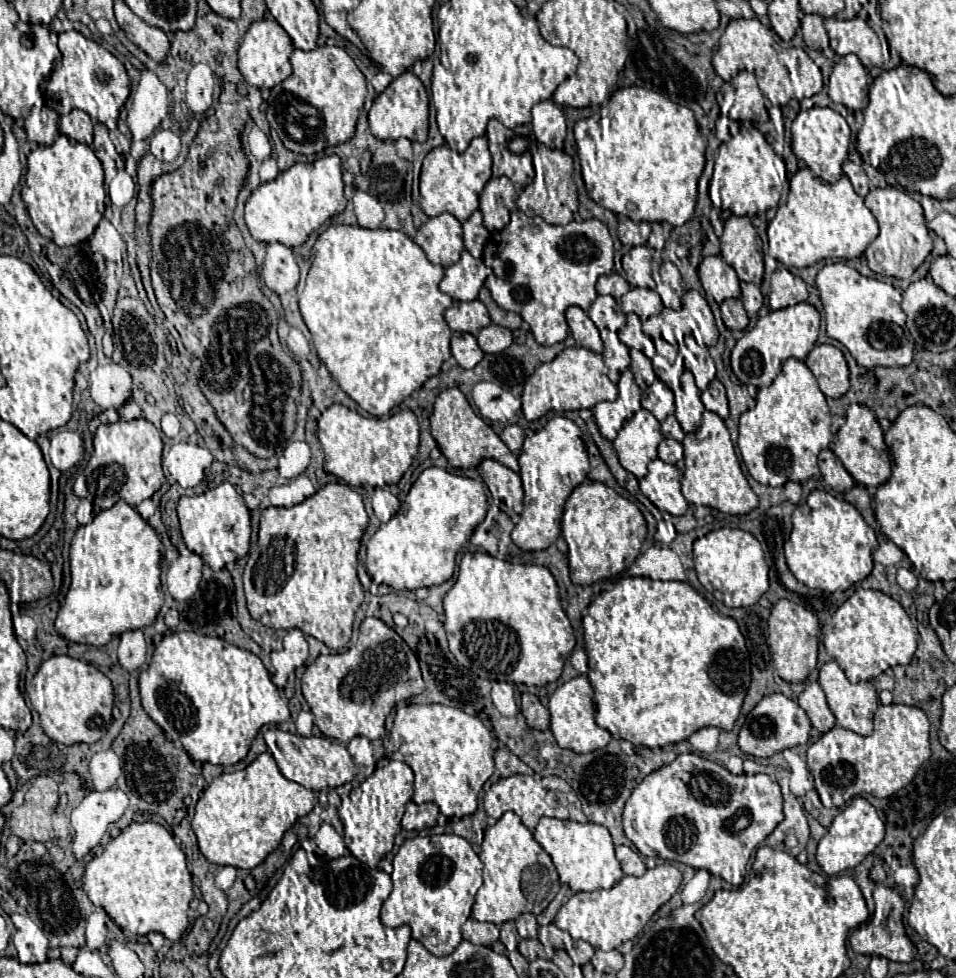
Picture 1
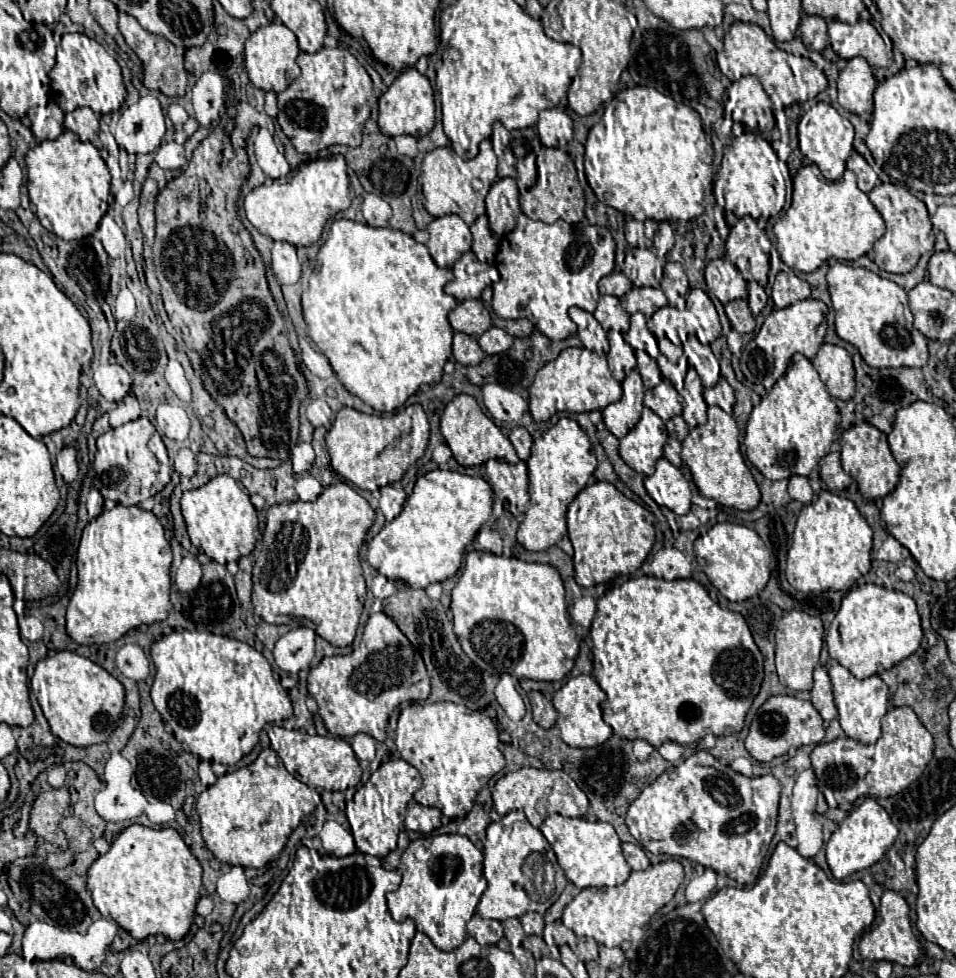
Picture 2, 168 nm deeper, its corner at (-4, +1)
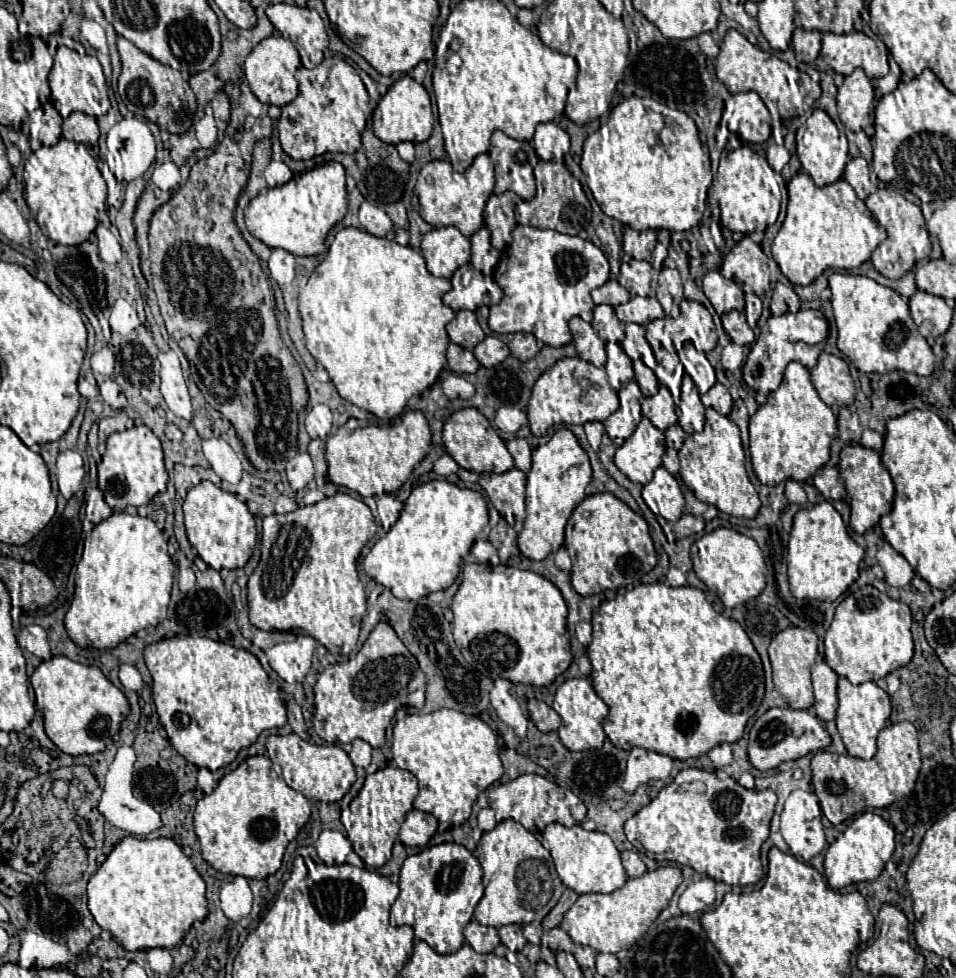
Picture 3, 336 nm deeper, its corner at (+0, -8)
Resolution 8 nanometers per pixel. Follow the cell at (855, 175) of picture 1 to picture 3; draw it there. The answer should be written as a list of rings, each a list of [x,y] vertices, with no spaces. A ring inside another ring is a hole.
[[[852,158],[846,168],[844,168],[844,176],[842,176],[858,194],[860,200],[866,200],[872,192],[872,182],[870,182],[870,170],[868,170],[868,162],[864,158]]]

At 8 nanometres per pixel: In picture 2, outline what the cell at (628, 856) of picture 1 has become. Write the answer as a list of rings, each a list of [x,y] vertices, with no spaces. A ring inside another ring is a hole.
[[[622,843],[622,849],[624,849],[624,857],[628,861],[628,865],[638,871],[638,869],[648,869],[650,867],[650,861],[644,853],[644,849],[636,843]]]

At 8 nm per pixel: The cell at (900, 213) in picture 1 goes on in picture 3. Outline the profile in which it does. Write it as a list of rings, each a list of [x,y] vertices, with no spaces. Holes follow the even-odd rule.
[[[882,188],[882,190],[876,190],[874,194],[870,194],[866,198],[866,206],[874,214],[874,218],[888,232],[888,238],[884,242],[880,242],[878,248],[872,254],[872,264],[882,276],[886,276],[886,278],[902,278],[918,260],[928,258],[928,254],[932,250],[932,244],[930,244],[930,238],[928,238],[928,230],[926,230],[926,224],[924,224],[922,210],[916,204],[906,200],[896,190]]]

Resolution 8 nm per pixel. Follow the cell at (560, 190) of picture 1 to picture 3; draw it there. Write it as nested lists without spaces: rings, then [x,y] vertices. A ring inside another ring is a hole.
[[[538,162],[534,168],[534,178],[538,192],[532,200],[522,200],[516,206],[516,220],[524,226],[534,228],[550,228],[560,234],[576,236],[580,230],[586,230],[592,218],[590,202],[580,182],[570,174],[570,170],[564,164],[558,162]]]

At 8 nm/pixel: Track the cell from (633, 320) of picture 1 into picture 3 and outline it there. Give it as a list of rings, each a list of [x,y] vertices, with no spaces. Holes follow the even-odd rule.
[[[628,323],[625,325],[625,338],[621,343],[622,349],[634,360],[642,360],[639,348],[650,348],[645,338],[645,326]]]

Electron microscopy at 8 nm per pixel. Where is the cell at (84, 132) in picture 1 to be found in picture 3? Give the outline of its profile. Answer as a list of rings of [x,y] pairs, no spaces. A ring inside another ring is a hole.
[[[70,114],[62,124],[62,136],[66,140],[82,142],[86,146],[96,146],[100,136],[96,118],[88,114]]]

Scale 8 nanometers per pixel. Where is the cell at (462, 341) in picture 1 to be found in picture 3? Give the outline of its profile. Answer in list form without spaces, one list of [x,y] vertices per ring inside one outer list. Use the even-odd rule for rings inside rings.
[[[450,344],[448,346],[448,368],[456,374],[474,374],[478,370],[478,360],[474,358],[474,354],[458,344]]]

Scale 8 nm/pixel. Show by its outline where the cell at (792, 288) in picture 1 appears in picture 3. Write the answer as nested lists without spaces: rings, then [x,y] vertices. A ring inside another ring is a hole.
[[[782,282],[776,284],[774,294],[772,294],[772,302],[770,302],[770,310],[776,316],[786,314],[786,312],[798,312],[800,310],[800,300],[798,300],[796,292],[792,290],[792,286],[786,286]]]

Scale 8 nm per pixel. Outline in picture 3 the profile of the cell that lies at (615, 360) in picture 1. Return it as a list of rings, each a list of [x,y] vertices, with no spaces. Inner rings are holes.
[[[614,342],[606,344],[606,354],[608,354],[606,372],[608,372],[610,386],[614,390],[620,390],[622,386],[626,386],[626,382],[630,382],[634,378],[632,360],[626,356],[626,352],[622,350],[622,346],[614,344]]]

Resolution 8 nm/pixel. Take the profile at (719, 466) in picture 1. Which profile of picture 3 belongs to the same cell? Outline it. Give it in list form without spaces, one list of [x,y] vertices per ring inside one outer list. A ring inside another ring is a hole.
[[[708,408],[704,430],[700,434],[686,436],[678,456],[682,466],[680,478],[698,500],[738,518],[754,518],[758,514],[760,498],[746,474],[746,456],[740,442],[740,430],[728,416],[722,416],[716,410]]]

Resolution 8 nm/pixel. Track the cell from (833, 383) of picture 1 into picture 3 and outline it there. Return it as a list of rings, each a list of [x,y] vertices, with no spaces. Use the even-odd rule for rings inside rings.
[[[822,352],[816,368],[812,368],[812,384],[824,404],[832,408],[850,406],[856,396],[854,380],[850,376],[846,360]]]

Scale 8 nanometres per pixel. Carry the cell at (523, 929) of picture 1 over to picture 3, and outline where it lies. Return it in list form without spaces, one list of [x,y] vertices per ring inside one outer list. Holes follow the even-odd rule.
[[[530,922],[530,924],[524,924],[524,936],[528,942],[532,944],[540,944],[540,938],[542,938],[542,926],[540,922]]]

